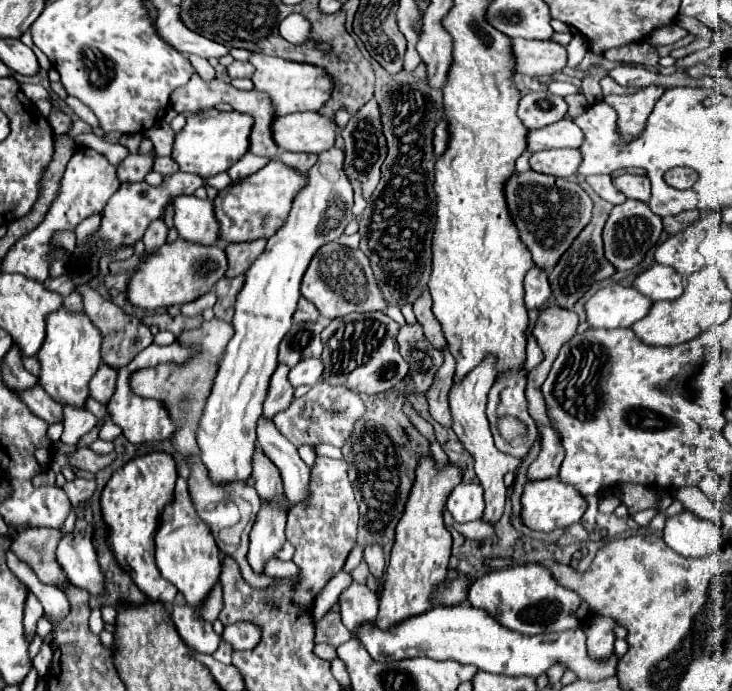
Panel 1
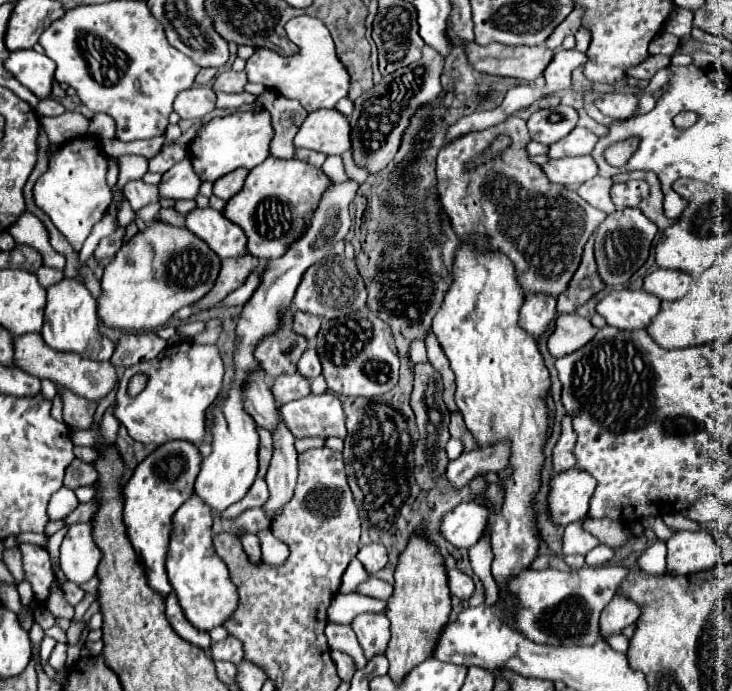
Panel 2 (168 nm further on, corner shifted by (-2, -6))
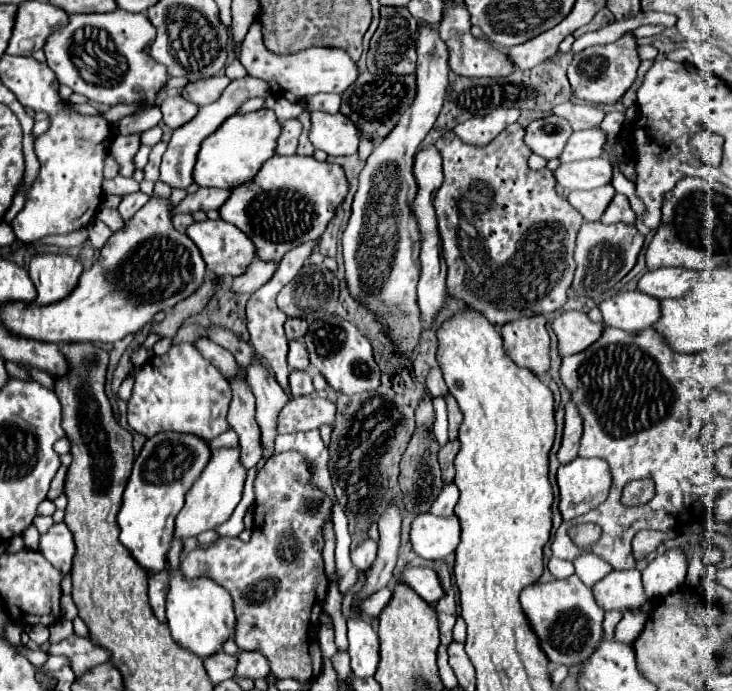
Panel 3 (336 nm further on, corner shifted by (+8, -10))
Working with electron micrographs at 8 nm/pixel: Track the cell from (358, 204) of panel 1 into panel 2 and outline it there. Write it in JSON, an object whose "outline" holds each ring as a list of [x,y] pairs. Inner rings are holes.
{"outline":[[[328,156],[322,168],[326,168],[326,176],[330,176],[332,184],[342,184],[342,182],[350,180],[348,174],[344,172],[344,164],[342,164],[340,156]]]}

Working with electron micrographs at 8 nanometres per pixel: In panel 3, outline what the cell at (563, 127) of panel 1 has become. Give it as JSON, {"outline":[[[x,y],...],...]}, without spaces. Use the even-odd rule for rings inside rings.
{"outline":[[[600,126],[574,132],[570,136],[562,156],[560,156],[560,162],[576,162],[576,160],[586,160],[586,158],[600,158],[604,144],[606,144],[606,132]]]}

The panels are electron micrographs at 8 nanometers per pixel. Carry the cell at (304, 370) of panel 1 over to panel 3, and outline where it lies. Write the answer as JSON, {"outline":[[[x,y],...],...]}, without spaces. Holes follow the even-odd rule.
{"outline":[[[292,340],[290,342],[290,352],[288,352],[288,366],[292,370],[306,370],[308,368],[308,350],[302,340]]]}

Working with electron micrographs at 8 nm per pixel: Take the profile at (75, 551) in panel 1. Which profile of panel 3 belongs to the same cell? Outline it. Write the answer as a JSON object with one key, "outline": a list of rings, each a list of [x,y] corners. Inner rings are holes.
{"outline":[[[64,522],[54,524],[46,534],[40,534],[38,550],[54,568],[62,570],[62,574],[70,572],[76,546],[72,540],[72,532]]]}

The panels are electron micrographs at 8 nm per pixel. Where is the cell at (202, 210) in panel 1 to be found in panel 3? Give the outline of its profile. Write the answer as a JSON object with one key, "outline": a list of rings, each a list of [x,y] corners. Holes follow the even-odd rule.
{"outline":[[[224,220],[194,222],[186,234],[194,240],[198,250],[202,252],[202,258],[208,270],[220,278],[234,278],[234,276],[244,274],[248,264],[256,258],[256,246],[252,244],[252,240],[246,238],[246,234],[240,228],[232,226],[230,222],[224,222]]]}

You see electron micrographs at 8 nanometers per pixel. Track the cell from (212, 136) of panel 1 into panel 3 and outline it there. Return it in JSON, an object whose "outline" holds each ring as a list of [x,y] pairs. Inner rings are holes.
{"outline":[[[268,108],[248,114],[230,116],[214,134],[210,134],[198,152],[198,162],[194,166],[194,182],[206,188],[232,190],[244,182],[250,182],[260,166],[274,156],[276,140],[280,136],[280,122],[276,114]]]}

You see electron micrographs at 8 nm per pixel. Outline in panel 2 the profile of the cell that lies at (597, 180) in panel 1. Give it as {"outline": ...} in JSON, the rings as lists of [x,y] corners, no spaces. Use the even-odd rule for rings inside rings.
{"outline":[[[592,178],[590,182],[584,182],[580,188],[578,188],[578,194],[588,202],[592,204],[594,208],[606,212],[606,214],[612,214],[616,210],[614,202],[610,200],[610,186],[612,186],[612,180],[610,178]]]}

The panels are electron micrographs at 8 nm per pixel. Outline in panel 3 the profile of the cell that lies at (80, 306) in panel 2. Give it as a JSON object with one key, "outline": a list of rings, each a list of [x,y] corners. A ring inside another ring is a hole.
{"outline":[[[36,252],[28,266],[30,278],[38,292],[36,304],[46,306],[68,296],[74,290],[82,270],[82,262],[78,262],[74,256]]]}

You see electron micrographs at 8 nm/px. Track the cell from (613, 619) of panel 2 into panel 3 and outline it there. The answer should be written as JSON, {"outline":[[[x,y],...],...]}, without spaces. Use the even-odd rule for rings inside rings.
{"outline":[[[636,568],[612,570],[594,586],[594,598],[604,610],[634,610],[644,602],[642,576]]]}

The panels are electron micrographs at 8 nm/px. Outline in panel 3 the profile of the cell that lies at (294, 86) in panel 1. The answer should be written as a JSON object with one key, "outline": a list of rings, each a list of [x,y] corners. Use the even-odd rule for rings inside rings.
{"outline":[[[252,22],[242,48],[240,48],[240,62],[248,70],[250,76],[260,78],[268,82],[272,94],[286,96],[286,92],[292,92],[292,102],[300,102],[310,94],[320,94],[320,92],[334,92],[342,94],[356,78],[358,78],[358,64],[346,54],[346,50],[340,48],[328,48],[328,46],[312,46],[302,52],[290,54],[290,56],[280,56],[272,54],[264,44],[262,44],[262,30],[260,22]]]}

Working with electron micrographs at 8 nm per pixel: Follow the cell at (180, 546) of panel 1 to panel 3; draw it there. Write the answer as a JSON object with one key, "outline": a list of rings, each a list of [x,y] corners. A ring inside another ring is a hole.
{"outline":[[[174,540],[172,548],[168,552],[168,566],[172,568],[172,582],[166,602],[166,618],[172,632],[172,638],[194,652],[200,658],[208,658],[222,650],[224,642],[234,638],[236,632],[236,618],[232,608],[232,598],[224,588],[220,588],[216,582],[210,582],[208,578],[196,578],[196,580],[184,580],[180,576],[180,552],[182,542]]]}

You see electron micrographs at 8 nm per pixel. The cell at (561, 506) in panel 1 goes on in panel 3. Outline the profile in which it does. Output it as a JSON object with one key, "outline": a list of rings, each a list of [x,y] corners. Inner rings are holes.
{"outline":[[[574,458],[558,468],[560,512],[564,520],[572,520],[600,506],[608,498],[612,476],[602,458]]]}

